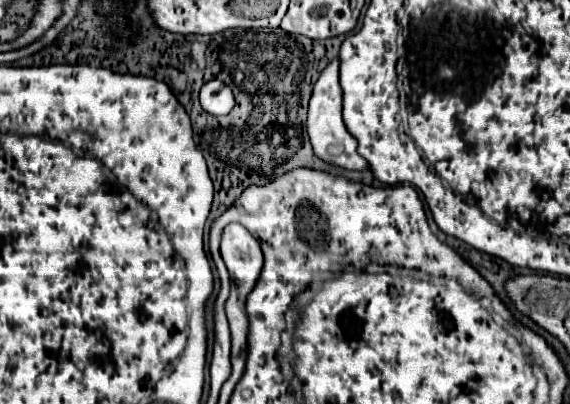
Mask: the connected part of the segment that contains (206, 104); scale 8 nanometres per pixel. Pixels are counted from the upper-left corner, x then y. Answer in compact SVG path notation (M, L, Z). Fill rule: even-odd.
M213 79L201 87L201 107L209 115L227 115L235 105L231 87Z

